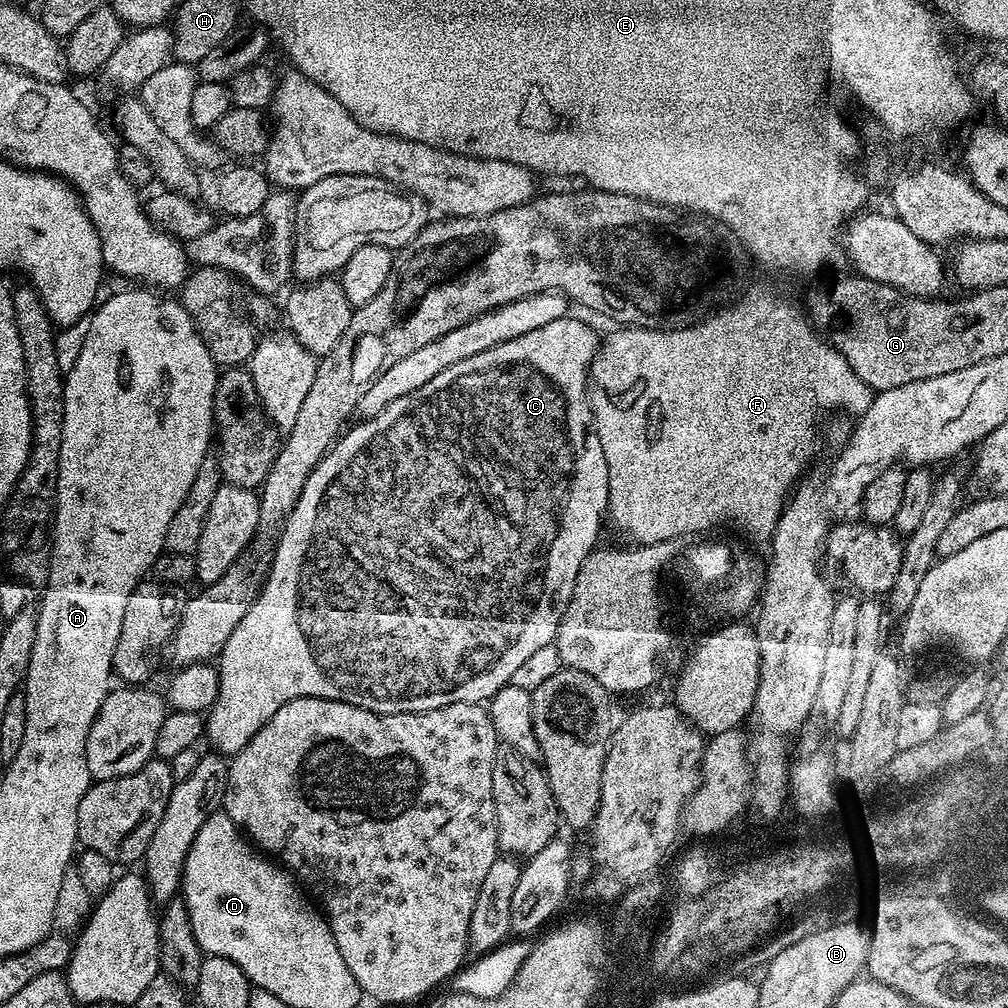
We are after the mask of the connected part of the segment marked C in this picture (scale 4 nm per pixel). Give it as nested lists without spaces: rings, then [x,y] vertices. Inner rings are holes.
[[[566,315],[560,320],[546,322],[546,326],[538,326],[538,330],[530,330],[530,334],[510,338],[510,342],[502,342],[490,350],[482,350],[478,354],[474,354],[474,358],[454,362],[454,366],[442,370],[442,374],[434,374],[434,378],[430,378],[430,382],[426,382],[426,386],[422,386],[402,398],[394,398],[394,402],[390,402],[390,406],[383,408],[378,415],[361,419],[359,421],[361,424],[354,425],[355,423],[353,423],[339,437],[338,442],[332,445],[331,450],[320,459],[318,466],[310,474],[294,510],[279,529],[278,539],[275,541],[274,551],[270,556],[272,569],[268,572],[268,580],[266,576],[260,593],[256,595],[256,601],[250,606],[246,618],[242,618],[242,622],[238,622],[238,626],[234,626],[234,634],[230,634],[230,638],[226,638],[226,646],[220,651],[218,657],[219,694],[206,713],[206,740],[207,743],[210,742],[216,747],[213,749],[217,753],[228,758],[235,756],[246,746],[246,742],[250,742],[250,738],[254,738],[254,734],[258,734],[258,730],[262,730],[262,726],[266,726],[266,722],[270,722],[270,718],[274,718],[274,714],[278,714],[278,710],[282,710],[282,706],[286,706],[286,702],[303,696],[313,696],[323,700],[341,700],[371,712],[383,712],[386,716],[395,712],[425,712],[442,706],[450,706],[454,702],[463,700],[467,704],[488,702],[498,690],[502,690],[512,683],[514,670],[518,670],[518,666],[522,666],[522,662],[526,662],[526,658],[530,658],[530,654],[535,654],[538,650],[542,650],[542,646],[555,641],[556,631],[562,622],[562,614],[574,594],[574,582],[578,578],[578,570],[582,566],[582,562],[586,562],[588,555],[597,547],[596,539],[600,536],[600,515],[608,512],[606,454],[602,454],[602,442],[598,442],[590,403],[590,369],[592,360],[596,357],[598,335],[596,336],[595,330],[590,325],[572,319],[571,315]]]

